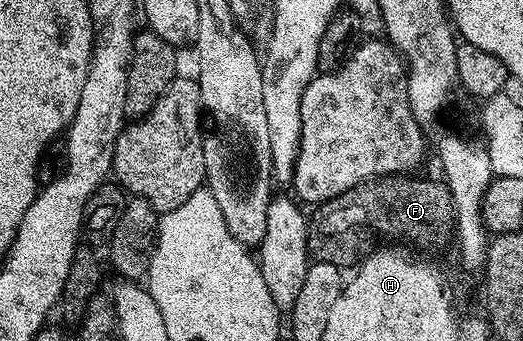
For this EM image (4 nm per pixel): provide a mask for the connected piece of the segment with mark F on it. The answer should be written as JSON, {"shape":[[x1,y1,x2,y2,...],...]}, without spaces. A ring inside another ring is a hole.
{"shape":[[387,174,387,175,377,175,374,178,370,178,364,182,360,182,358,185,355,185,354,188,348,189,346,192,342,194,342,196,336,196,332,198,330,201,324,201,322,203,319,203,318,205,315,205,313,207,313,214,309,215,308,218,308,232,307,232,307,246,308,246,308,253,311,257,317,258,319,261,326,261,326,262,335,262,335,263,341,263,342,256,344,254,343,248,336,244,331,244,330,238,334,238,336,236,342,236,352,230,356,230,362,226,373,226,373,228,382,233,386,234,388,236,398,236,400,238,410,238,416,242,436,242,443,238,446,230,445,226,448,225,448,227,451,225,451,222,453,221,453,209,451,207,452,205,452,194,449,191,449,188,447,187,446,183,442,181,441,179,437,180,430,180,428,178,412,178,416,176,409,176,406,174]]}

